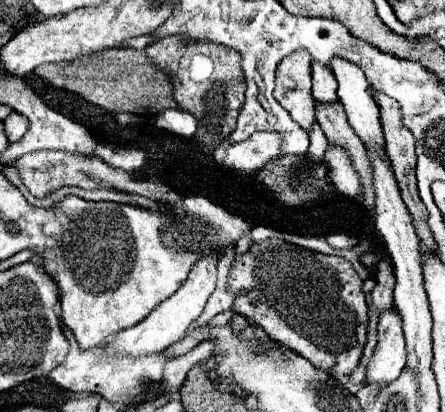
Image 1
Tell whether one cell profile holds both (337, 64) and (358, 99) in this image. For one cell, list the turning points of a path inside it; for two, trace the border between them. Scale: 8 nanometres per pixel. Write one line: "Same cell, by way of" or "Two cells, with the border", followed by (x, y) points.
Same cell, by way of (355, 80)

